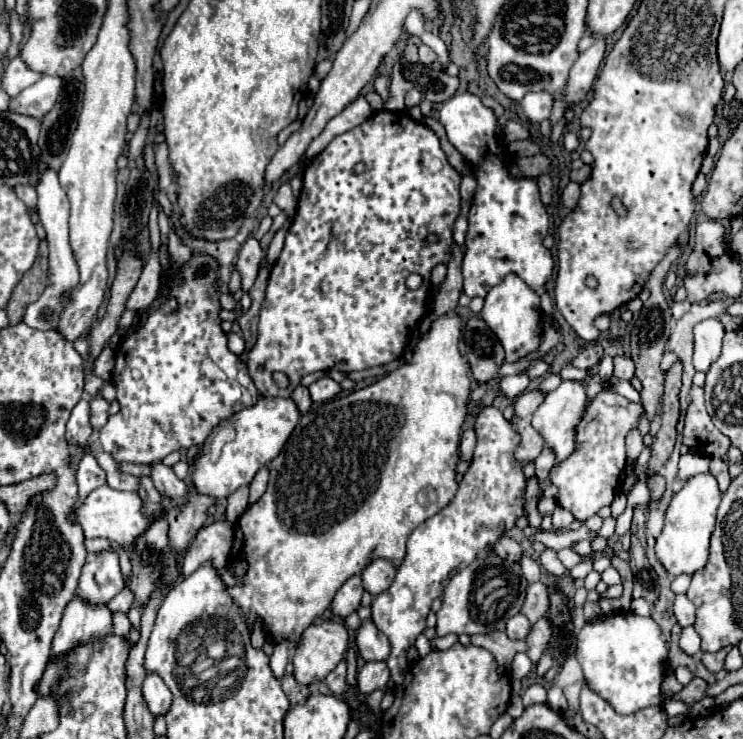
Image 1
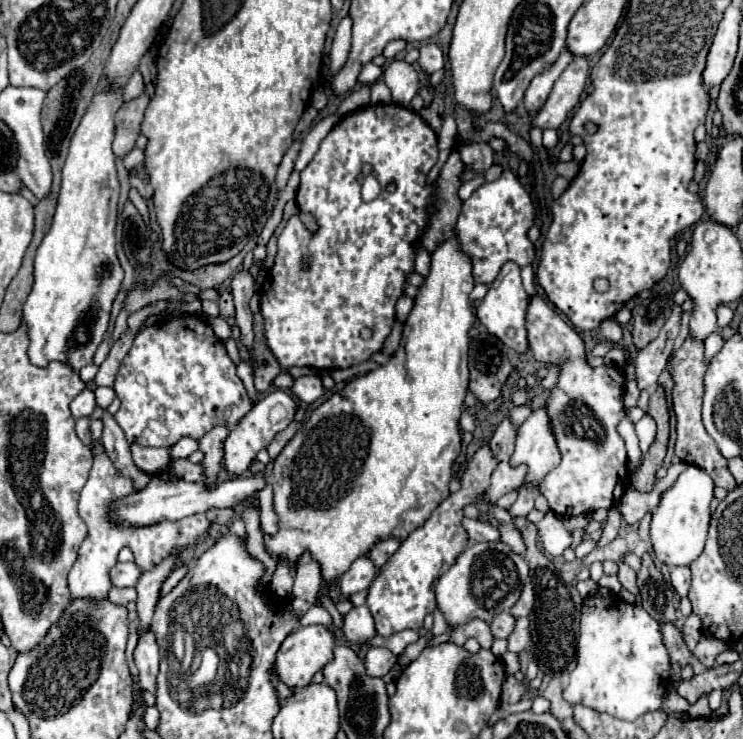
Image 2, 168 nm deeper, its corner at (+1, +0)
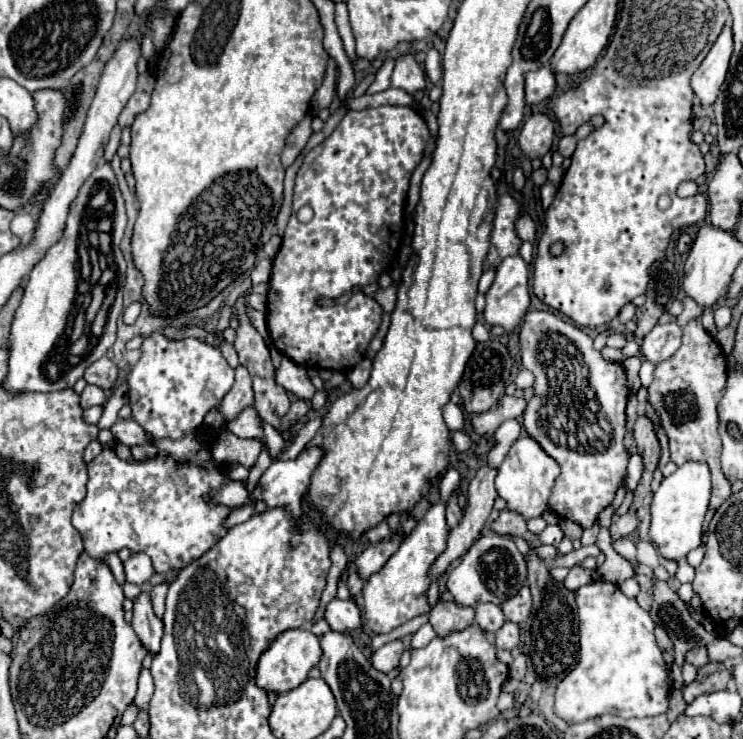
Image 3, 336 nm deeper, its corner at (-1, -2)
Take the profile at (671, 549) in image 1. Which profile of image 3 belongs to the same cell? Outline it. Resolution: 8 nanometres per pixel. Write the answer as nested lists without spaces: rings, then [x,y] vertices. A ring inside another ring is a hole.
[[[687,462],[677,468],[671,476],[663,478],[659,490],[653,494],[651,502],[651,528],[649,536],[657,544],[659,554],[667,560],[683,560],[691,550],[701,544],[703,518],[711,496],[711,472],[707,464]]]

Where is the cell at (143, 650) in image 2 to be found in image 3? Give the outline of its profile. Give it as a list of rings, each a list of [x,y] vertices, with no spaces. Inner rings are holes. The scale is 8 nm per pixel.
[[[143,592],[137,600],[135,600],[135,608],[133,608],[133,630],[137,634],[137,638],[141,640],[143,648],[147,650],[147,654],[155,656],[159,652],[159,644],[161,644],[161,636],[163,636],[163,622],[155,616],[149,594]]]

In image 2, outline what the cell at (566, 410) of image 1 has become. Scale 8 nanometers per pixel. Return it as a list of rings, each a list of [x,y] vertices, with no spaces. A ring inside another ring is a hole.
[[[539,408],[519,426],[515,452],[511,454],[511,466],[525,464],[525,484],[537,488],[541,478],[545,478],[545,474],[549,474],[557,462],[561,462],[561,454],[557,450],[547,412],[545,408]]]

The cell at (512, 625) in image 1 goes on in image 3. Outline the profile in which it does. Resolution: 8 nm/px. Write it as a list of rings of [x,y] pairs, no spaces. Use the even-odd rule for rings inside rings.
[[[477,604],[477,608],[475,608],[475,622],[479,624],[479,628],[483,632],[495,634],[505,624],[505,616],[503,616],[501,606]]]

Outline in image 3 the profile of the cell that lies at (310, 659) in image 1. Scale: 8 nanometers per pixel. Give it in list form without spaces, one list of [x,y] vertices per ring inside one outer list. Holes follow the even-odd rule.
[[[307,628],[287,630],[283,634],[279,634],[275,638],[275,642],[271,644],[271,648],[267,652],[263,652],[263,656],[259,658],[257,684],[265,690],[273,690],[273,692],[279,692],[279,694],[289,692],[289,690],[301,686],[307,680],[309,670],[319,664],[321,656],[323,656],[323,650],[321,650],[319,636],[315,636]]]

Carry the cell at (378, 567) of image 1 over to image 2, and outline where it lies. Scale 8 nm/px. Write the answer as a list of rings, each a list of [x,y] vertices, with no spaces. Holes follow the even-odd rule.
[[[389,536],[389,538],[385,538],[385,540],[379,540],[379,542],[369,550],[369,558],[375,562],[377,568],[381,568],[381,566],[395,554],[395,550],[397,550],[399,544],[401,544],[401,540],[395,538],[395,536]]]

